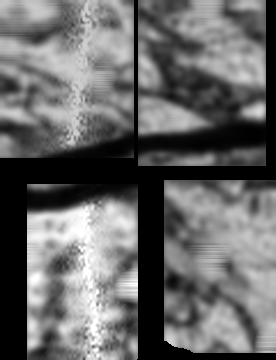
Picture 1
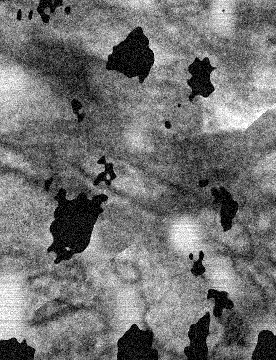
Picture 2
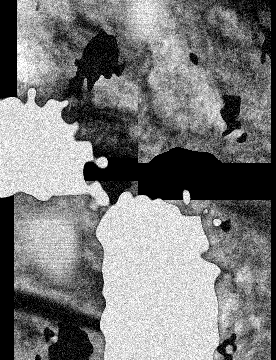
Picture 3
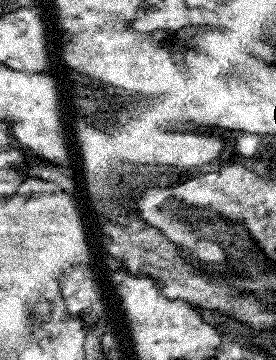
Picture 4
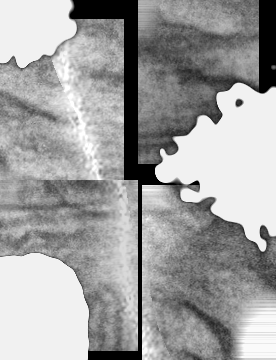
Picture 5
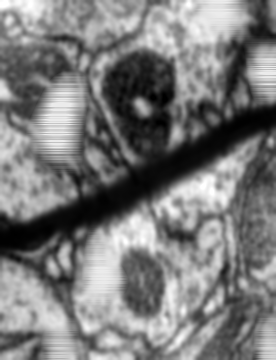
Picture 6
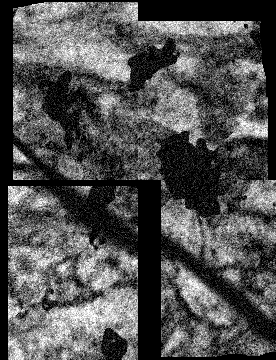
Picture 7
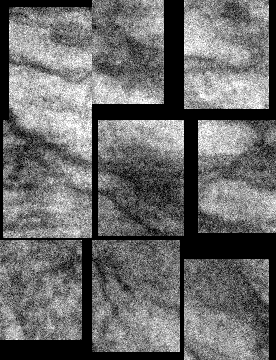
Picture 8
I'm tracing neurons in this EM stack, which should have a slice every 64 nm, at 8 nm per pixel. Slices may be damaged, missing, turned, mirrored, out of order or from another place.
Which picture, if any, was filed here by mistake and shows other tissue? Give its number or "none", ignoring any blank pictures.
6

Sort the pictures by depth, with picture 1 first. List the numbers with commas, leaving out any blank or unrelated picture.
1, 5, 8, 4, 3, 2, 7

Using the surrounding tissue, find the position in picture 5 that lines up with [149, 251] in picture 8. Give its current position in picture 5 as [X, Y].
[148, 236]

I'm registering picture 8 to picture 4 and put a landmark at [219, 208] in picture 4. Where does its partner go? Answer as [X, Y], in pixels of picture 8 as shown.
[226, 218]

